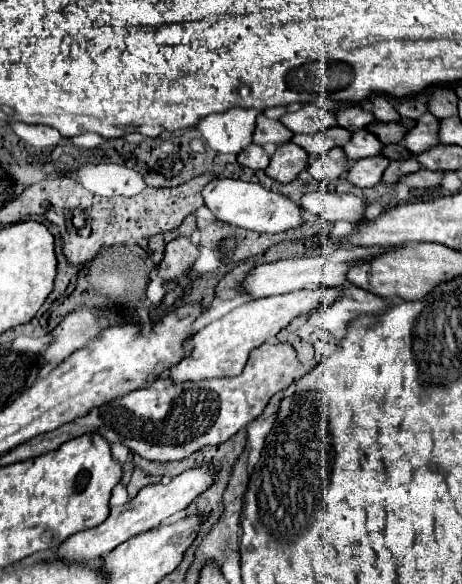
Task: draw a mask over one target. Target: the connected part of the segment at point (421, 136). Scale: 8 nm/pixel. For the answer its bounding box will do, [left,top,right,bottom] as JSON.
[404,112,440,156]

